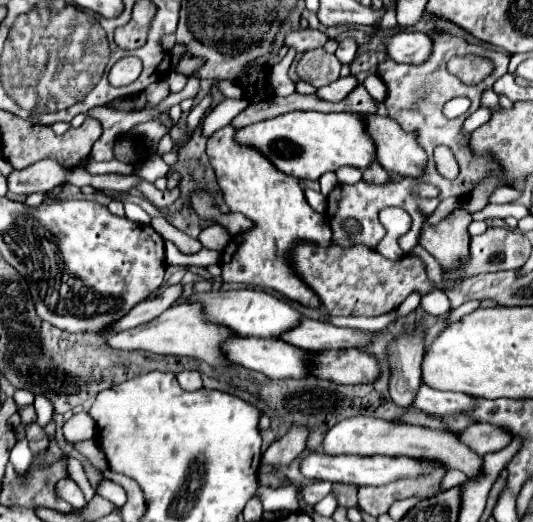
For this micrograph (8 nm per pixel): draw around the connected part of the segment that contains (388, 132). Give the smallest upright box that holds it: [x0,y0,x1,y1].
[368,118,426,180]

